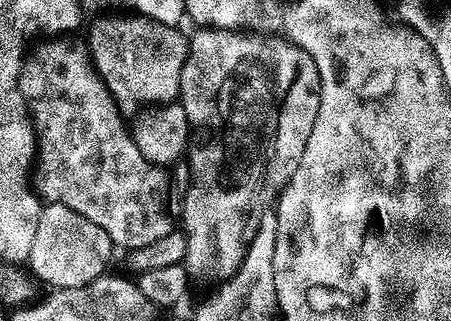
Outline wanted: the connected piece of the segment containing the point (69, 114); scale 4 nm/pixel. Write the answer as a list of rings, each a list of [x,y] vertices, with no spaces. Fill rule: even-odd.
[[[49,40],[41,50],[32,53],[23,65],[23,71],[19,77],[19,84],[22,88],[23,99],[27,105],[27,113],[31,115],[31,123],[35,125],[35,136],[37,139],[37,165],[33,170],[33,186],[40,199],[44,203],[56,202],[65,204],[65,208],[73,208],[73,212],[81,212],[85,220],[93,220],[97,228],[101,228],[109,236],[109,240],[116,247],[124,246],[127,252],[134,252],[137,248],[145,248],[145,244],[153,244],[161,240],[173,228],[173,222],[167,215],[167,178],[162,169],[152,165],[137,148],[134,137],[129,130],[123,127],[124,117],[121,115],[119,105],[115,103],[115,97],[109,92],[109,88],[99,78],[94,66],[91,65],[89,55],[82,45],[74,46],[71,40]]]

